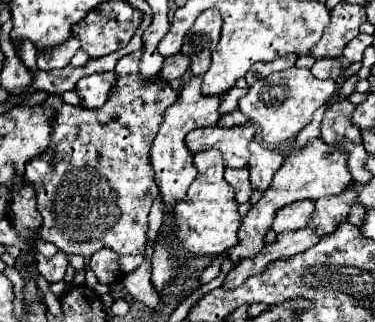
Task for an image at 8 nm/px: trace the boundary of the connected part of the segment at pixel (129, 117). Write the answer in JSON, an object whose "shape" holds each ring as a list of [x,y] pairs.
{"shape":[[[142,51],[130,53],[116,63],[116,89],[98,109],[66,105],[60,95],[48,95],[46,99],[46,103],[56,109],[56,119],[52,121],[52,139],[44,155],[38,155],[34,161],[30,161],[30,169],[26,165],[24,177],[36,189],[38,211],[42,215],[40,239],[54,243],[64,253],[76,253],[84,259],[90,259],[104,247],[116,251],[118,255],[144,253],[148,211],[158,195],[156,181],[152,179],[152,165],[148,163],[148,151],[152,149],[152,139],[160,129],[164,111],[176,101],[176,91],[162,79],[154,79],[148,85],[140,83],[140,55]]]}

